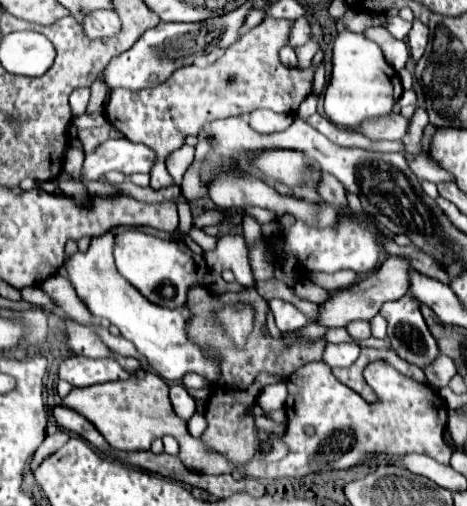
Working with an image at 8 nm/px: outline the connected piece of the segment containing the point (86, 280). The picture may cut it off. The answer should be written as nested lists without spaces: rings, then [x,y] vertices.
[[[106,232],[104,236],[92,238],[90,248],[86,252],[76,252],[66,258],[64,270],[68,280],[72,282],[78,298],[86,304],[92,316],[106,318],[110,324],[114,324],[120,334],[130,340],[136,350],[148,360],[150,368],[158,376],[162,376],[168,382],[182,380],[184,374],[196,372],[204,376],[208,382],[218,380],[220,368],[218,362],[210,362],[202,356],[200,348],[186,340],[186,322],[190,318],[190,312],[182,308],[164,308],[148,302],[134,286],[130,286],[116,270],[114,258],[112,258],[112,244],[114,236],[112,232]]]

